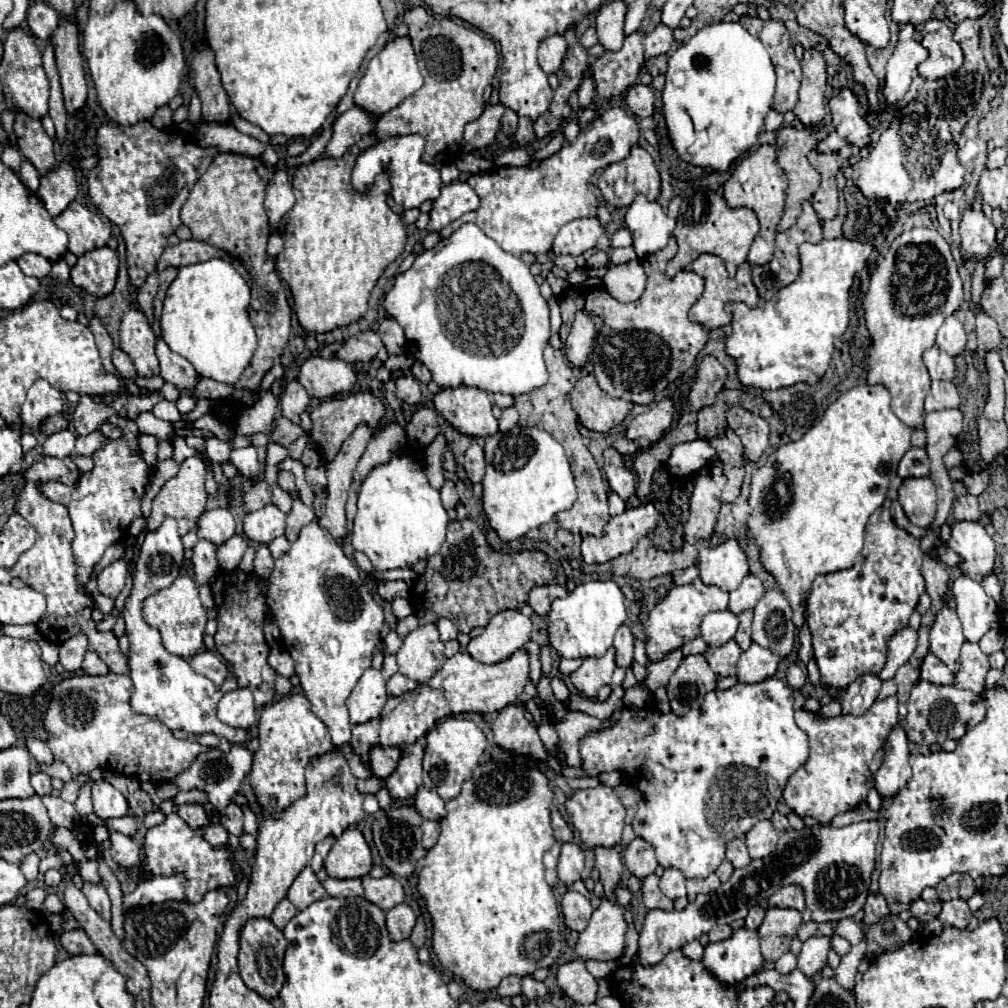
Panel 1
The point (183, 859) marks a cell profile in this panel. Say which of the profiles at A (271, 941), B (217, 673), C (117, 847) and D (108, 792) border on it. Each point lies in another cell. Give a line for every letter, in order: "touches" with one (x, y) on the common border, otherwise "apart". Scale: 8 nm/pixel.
A: apart
B: apart
C: touches (142, 858)
D: apart

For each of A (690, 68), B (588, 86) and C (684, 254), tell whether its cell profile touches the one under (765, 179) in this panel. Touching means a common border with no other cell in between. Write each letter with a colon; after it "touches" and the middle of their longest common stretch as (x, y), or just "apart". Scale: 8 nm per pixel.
A: touches (748, 151)
B: apart
C: touches (746, 208)

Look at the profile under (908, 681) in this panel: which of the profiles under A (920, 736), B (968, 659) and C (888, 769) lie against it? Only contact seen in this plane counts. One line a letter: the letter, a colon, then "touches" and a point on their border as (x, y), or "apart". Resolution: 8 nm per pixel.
A: touches (911, 690)
B: apart
C: apart

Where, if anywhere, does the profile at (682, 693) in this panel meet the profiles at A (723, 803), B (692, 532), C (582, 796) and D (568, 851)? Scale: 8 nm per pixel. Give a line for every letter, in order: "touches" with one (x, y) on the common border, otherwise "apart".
A: touches (694, 709)
B: apart
C: apart
D: apart

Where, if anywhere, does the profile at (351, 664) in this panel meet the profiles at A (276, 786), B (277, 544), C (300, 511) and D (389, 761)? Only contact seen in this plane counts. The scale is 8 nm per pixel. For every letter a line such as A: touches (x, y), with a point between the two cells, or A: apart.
A: touches (318, 717)
B: touches (284, 553)
C: touches (302, 529)
D: touches (373, 772)

